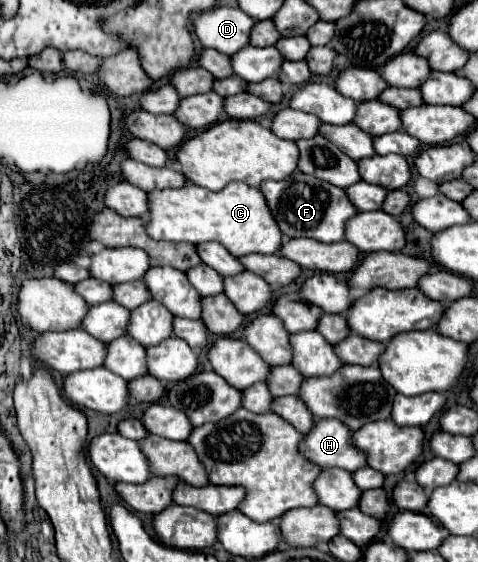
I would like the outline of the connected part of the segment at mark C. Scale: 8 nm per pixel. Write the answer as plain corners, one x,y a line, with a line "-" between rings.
232,181
226,185
226,189
212,193
208,189
202,189
198,185
184,185
182,189
162,189
162,191
150,191
148,193
148,215
146,215
146,233
154,241
186,241
186,243
206,243
206,241
216,241
222,243
234,257
250,255
250,253
278,253
282,245
282,233
278,231
278,225
274,217
270,215
270,209
266,205
266,199
256,187
250,187
246,183

